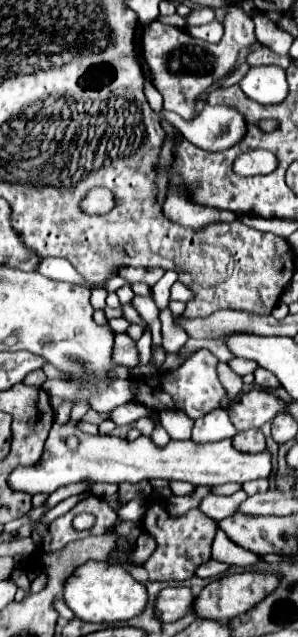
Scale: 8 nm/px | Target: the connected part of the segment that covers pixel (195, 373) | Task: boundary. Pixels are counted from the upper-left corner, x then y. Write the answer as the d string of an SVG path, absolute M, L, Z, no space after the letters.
M197 350L191 358L185 360L185 364L173 372L167 374L157 374L151 378L145 378L135 382L135 398L145 404L151 410L167 410L167 408L175 408L175 410L183 410L187 416L191 416L193 420L205 416L207 412L211 412L213 408L219 406L219 400L223 396L223 386L217 378L217 358L209 352L209 350Z

